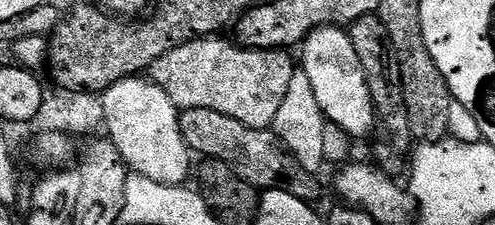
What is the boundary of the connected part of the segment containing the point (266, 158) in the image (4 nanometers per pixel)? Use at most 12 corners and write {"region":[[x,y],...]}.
{"region":[[187,108],[191,153],[227,164],[251,188],[289,189],[314,202],[303,172],[273,131],[216,110]]}

